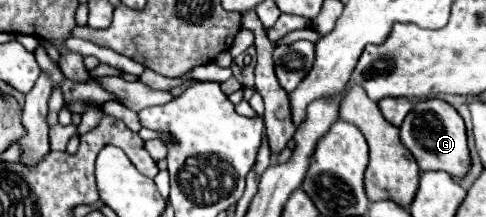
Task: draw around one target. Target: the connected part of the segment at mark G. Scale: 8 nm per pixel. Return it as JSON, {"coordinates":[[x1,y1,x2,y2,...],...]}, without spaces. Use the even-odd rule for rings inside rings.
{"coordinates":[[442,99,418,101,400,127,400,141,414,155,422,171,446,171,454,179,460,179,470,169,464,121,458,111]]}

